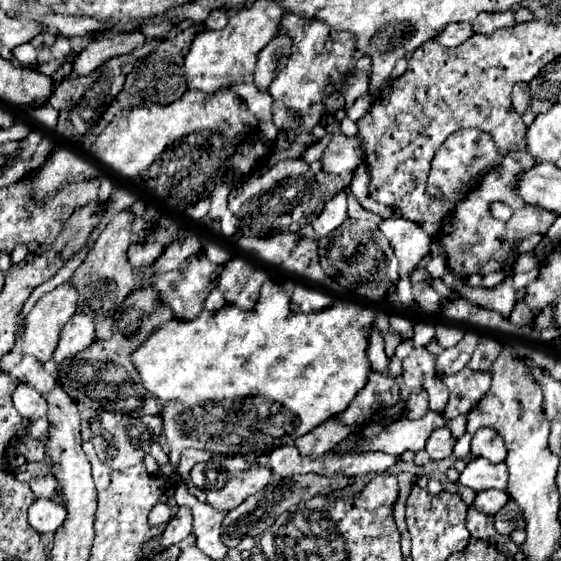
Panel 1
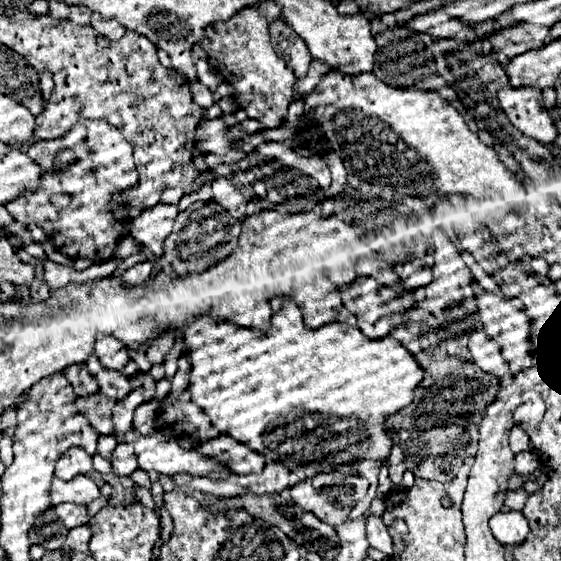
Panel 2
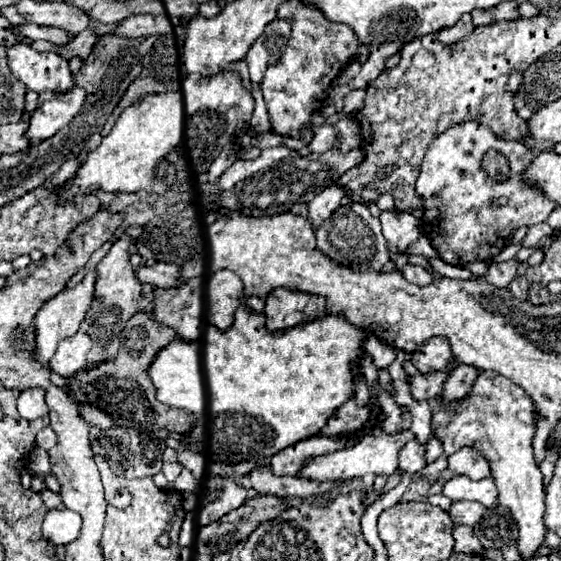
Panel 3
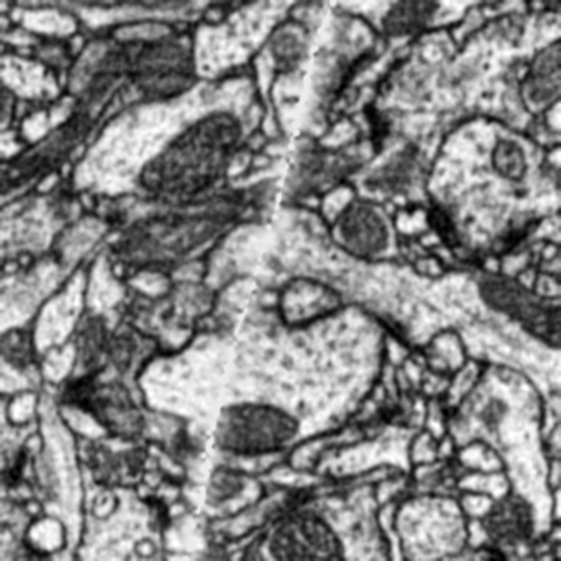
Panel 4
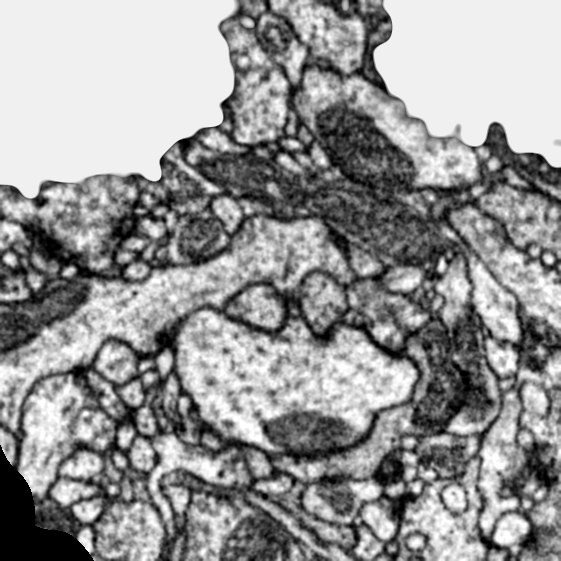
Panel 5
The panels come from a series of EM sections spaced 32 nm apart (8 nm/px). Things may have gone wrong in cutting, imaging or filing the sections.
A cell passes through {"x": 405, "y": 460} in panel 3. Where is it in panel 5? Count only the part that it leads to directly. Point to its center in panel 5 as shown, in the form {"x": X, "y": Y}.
{"x": 140, "y": 456}

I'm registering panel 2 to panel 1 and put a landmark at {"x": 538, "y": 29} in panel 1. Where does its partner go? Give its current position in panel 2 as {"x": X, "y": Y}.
{"x": 26, "y": 20}

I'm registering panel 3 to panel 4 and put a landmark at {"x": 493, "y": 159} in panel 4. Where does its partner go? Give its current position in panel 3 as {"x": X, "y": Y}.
{"x": 480, "y": 166}

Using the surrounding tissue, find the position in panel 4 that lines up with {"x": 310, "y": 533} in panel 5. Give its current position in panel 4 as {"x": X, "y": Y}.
{"x": 252, "y": 527}

